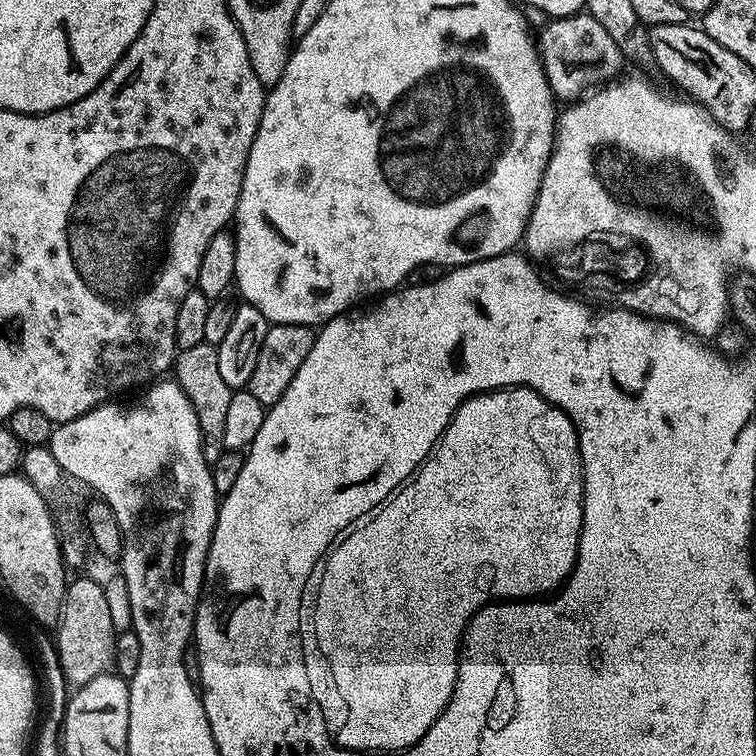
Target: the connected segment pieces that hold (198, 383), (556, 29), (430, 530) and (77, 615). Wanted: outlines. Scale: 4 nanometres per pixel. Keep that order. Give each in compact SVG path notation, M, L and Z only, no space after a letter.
M202 343L198 346L179 349L174 361L174 379L182 386L186 398L190 398L190 406L194 406L194 414L198 418L200 427L202 454L211 466L214 462L218 462L218 458L222 458L222 454L226 451L222 437L224 437L226 413L234 391L230 386L226 386L218 370L216 345Z
M587 14L549 19L538 32L538 53L553 97L563 102L575 101L581 95L580 88L597 85L617 73L614 71L626 58L614 38L610 38L606 29Z
M507 380L507 381L506 381L506 382L505 382L505 384L492 384L492 385L490 385L490 387L488 387L488 388L476 388L476 392L467 392L467 393L466 393L466 395L465 395L465 396L463 396L463 398L462 398L462 399L461 399L461 400L460 400L460 406L458 406L458 410L454 410L454 414L453 414L453 415L452 415L452 417L451 417L451 418L450 418L450 422L449 422L449 423L448 423L448 425L447 425L447 426L446 426L446 430L445 430L445 431L444 431L444 432L443 432L443 434L441 434L441 436L440 436L440 441L439 441L439 442L438 442L438 443L437 443L437 444L435 444L435 445L434 445L434 446L430 446L430 447L429 447L429 448L428 448L428 454L426 454L426 458L425 458L425 459L424 459L424 461L422 461L422 462L421 462L421 464L420 464L420 467L419 467L419 468L417 468L417 469L416 469L416 474L415 474L415 476L411 476L411 477L410 477L410 478L402 478L402 482L398 482L398 483L396 483L396 485L395 485L395 486L394 486L394 487L392 487L392 488L388 488L388 493L387 493L387 494L385 494L385 495L384 495L384 496L383 496L383 498L381 498L381 499L380 499L380 500L376 500L376 504L372 504L372 508L368 508L368 509L366 509L366 510L365 510L365 511L364 511L364 512L360 512L360 516L356 516L356 517L355 517L355 518L354 518L354 519L352 519L352 521L351 521L351 522L350 522L350 526L349 526L349 527L348 527L348 528L347 528L347 529L346 529L346 530L342 530L342 534L338 534L338 538L334 538L334 542L333 542L333 543L332 543L332 544L331 544L331 545L330 545L330 546L326 546L326 551L325 551L325 552L324 552L324 553L322 553L322 554L321 554L321 555L320 555L320 556L319 556L319 557L318 557L318 562L317 562L317 563L316 563L316 565L315 565L315 566L314 566L314 570L313 570L313 571L312 571L312 573L311 573L311 574L309 574L309 575L308 575L308 577L307 577L307 578L306 578L306 579L304 579L304 584L300 584L300 600L296 600L296 641L298 641L298 642L302 642L302 654L303 654L303 655L304 655L304 665L305 665L305 666L306 666L306 678L307 678L307 679L308 679L308 681L309 681L309 682L310 682L310 690L311 690L311 691L312 691L312 700L313 700L313 702L314 702L314 703L315 703L315 704L316 704L316 705L317 705L317 706L318 706L318 710L319 710L319 711L320 711L320 713L321 713L321 714L322 714L322 718L323 718L323 719L324 719L324 721L325 721L325 722L326 722L326 726L327 726L327 727L328 727L328 732L329 732L329 733L330 733L330 734L331 734L331 735L332 735L332 740L333 740L333 742L334 742L334 743L335 743L335 744L337 744L337 745L338 745L338 746L342 746L342 747L343 747L343 748L350 748L350 749L352 749L352 751L353 751L353 753L356 753L356 754L360 754L360 752L396 752L396 754L400 754L400 753L403 753L403 751L404 751L404 749L405 749L405 748L412 748L412 747L413 747L413 746L415 746L415 744L417 744L417 742L418 742L418 741L419 741L419 740L420 740L420 739L421 739L421 738L422 738L422 737L424 737L424 735L425 735L425 734L426 734L426 730L430 730L430 726L434 726L434 722L435 722L435 721L436 721L436 720L437 720L437 719L438 719L438 717L440 717L440 715L441 715L441 714L442 714L442 710L446 710L446 706L447 706L447 705L448 705L448 703L449 703L449 702L450 702L450 698L451 698L451 697L452 697L452 691L453 691L453 690L454 690L454 686L455 686L455 685L456 685L456 671L457 671L457 670L458 670L458 666L459 666L459 665L460 665L460 646L461 646L461 643L462 643L462 641L463 641L463 639L464 639L464 631L465 631L465 630L467 630L467 629L468 629L468 624L469 624L469 623L470 623L470 621L472 621L472 616L473 616L473 615L474 615L474 614L475 614L475 612L477 612L477 611L478 611L478 609L479 609L479 608L483 608L483 607L484 607L484 605L485 605L485 604L490 604L490 603L493 603L493 602L500 602L500 601L503 601L503 600L504 600L504 599L505 599L505 598L511 598L511 599L513 599L513 600L526 600L526 599L529 599L529 598L544 598L544 597L547 597L547 596L548 596L548 595L549 595L549 594L552 594L552 593L555 593L555 592L556 592L556 591L557 591L557 589L559 589L559 588L560 588L560 587L561 587L561 585L563 585L563 583L564 583L564 572L568 572L568 564L572 564L572 552L576 552L576 528L580 528L580 476L588 476L588 460L584 460L584 440L580 440L580 424L576 424L576 419L575 419L575 418L574 418L574 417L572 417L572 412L568 412L568 408L564 408L564 404L556 404L556 400L552 400L552 396L544 396L544 392L540 392L540 388L536 388L536 384L528 384L528 380Z
M75 580L64 589L64 605L60 611L54 643L64 678L72 686L90 682L112 668L112 655L116 645L116 632L110 622L104 584L99 580Z

